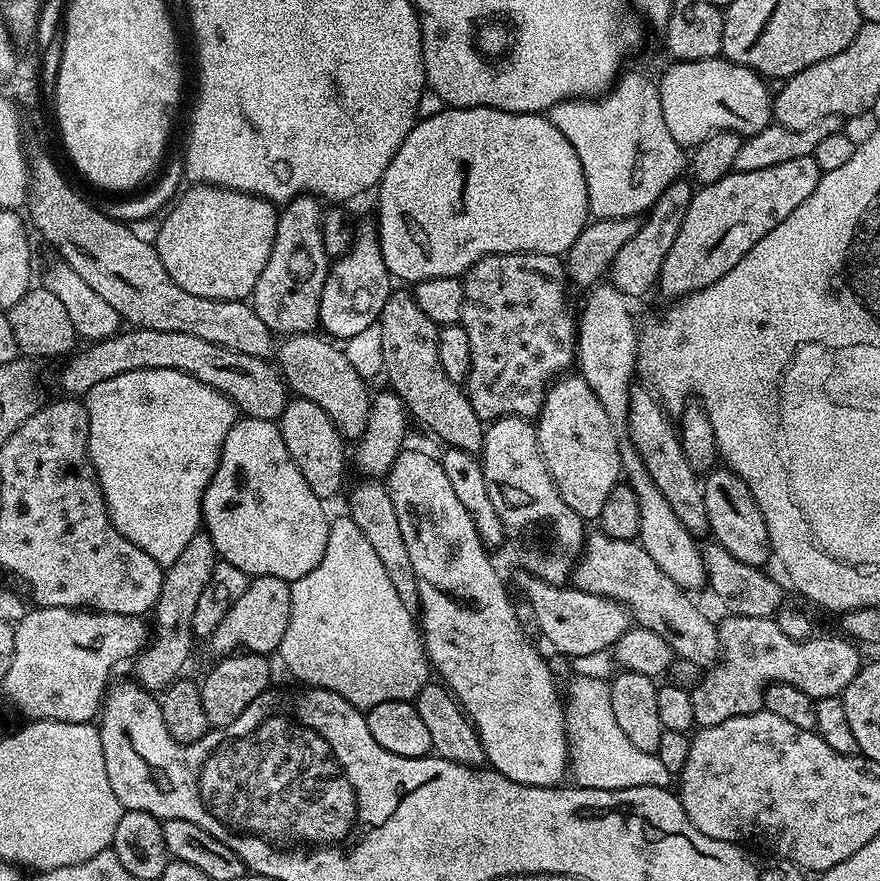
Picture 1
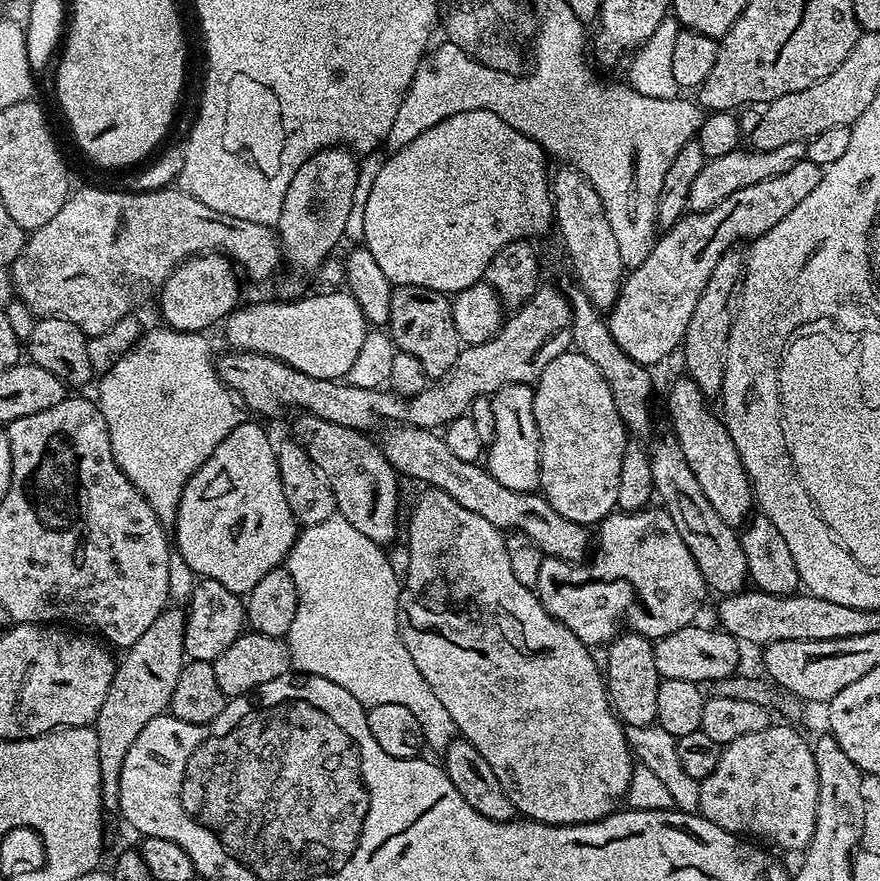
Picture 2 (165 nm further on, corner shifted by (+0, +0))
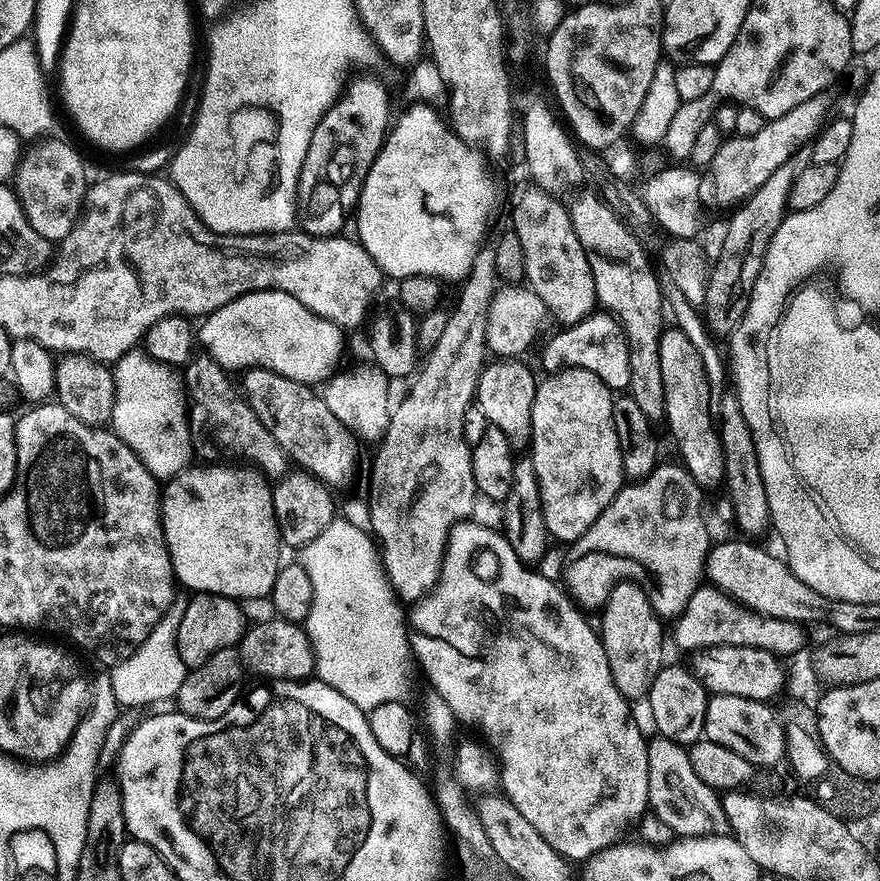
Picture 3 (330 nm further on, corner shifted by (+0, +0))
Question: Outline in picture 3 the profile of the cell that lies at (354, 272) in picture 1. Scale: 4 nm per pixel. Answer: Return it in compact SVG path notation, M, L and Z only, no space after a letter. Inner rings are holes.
M258 290L247 292L232 302L226 302L218 310L203 317L198 324L198 344L205 353L218 362L221 368L247 370L250 368L265 368L274 370L274 374L282 374L294 382L302 382L309 386L323 385L329 376L333 375L336 362L344 350L345 329L334 322L323 320L314 315L298 298L290 298L290 294L282 294L282 290Z

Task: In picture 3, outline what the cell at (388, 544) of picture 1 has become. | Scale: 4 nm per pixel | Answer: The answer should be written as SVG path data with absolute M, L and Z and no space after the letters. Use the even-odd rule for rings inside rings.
M250 368L243 373L242 396L258 414L262 426L274 434L293 465L311 472L329 486L340 484L356 466L355 437L334 418L330 406L315 387L294 382L274 370Z

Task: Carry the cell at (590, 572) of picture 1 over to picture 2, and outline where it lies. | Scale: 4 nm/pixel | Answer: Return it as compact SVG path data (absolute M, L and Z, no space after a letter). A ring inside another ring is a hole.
M412 424L389 428L392 429L382 439L384 457L401 477L413 476L414 479L421 480L424 486L450 494L450 498L454 498L458 506L470 510L470 514L478 514L478 518L486 518L490 526L525 536L530 542L534 542L534 546L538 546L544 556L580 562L589 555L589 529L583 524L570 522L570 518L562 518L562 514L558 514L554 506L550 506L543 494L515 492L502 486L498 478L488 473L487 467L479 463L462 462L462 458L450 454L443 435L431 428L415 428Z

